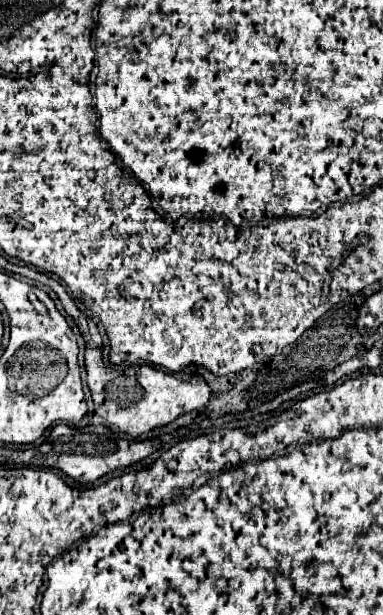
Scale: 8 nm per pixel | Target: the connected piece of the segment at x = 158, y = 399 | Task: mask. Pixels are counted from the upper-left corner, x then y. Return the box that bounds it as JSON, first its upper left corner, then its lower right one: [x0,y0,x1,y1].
[85,318,211,438]

